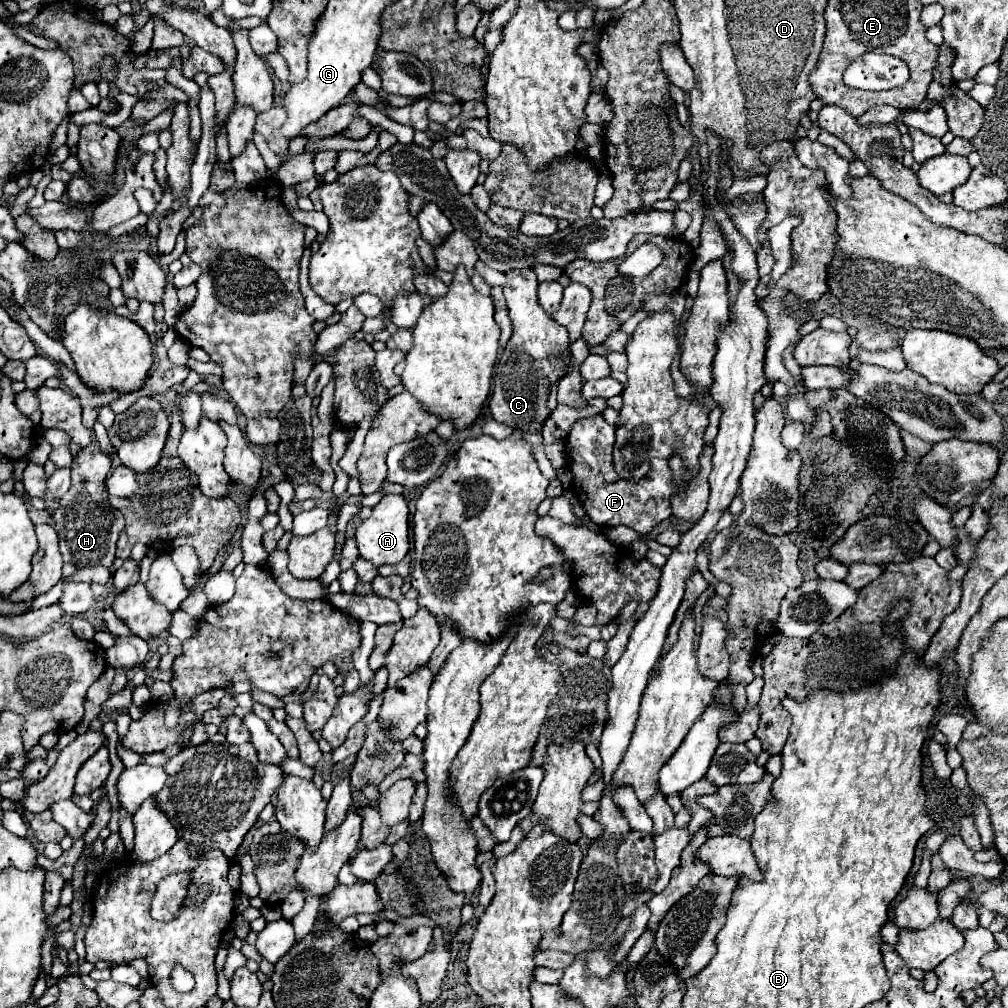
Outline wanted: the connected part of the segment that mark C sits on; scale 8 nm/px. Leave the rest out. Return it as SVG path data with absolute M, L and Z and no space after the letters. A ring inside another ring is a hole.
M530 268L506 272L506 284L502 286L514 332L494 366L490 412L496 422L502 422L520 432L542 432L550 414L546 406L550 386L564 378L572 366L570 360L562 360L570 348L568 332L564 326L552 322L550 314L546 314L544 308L536 302L536 288L538 280ZM552 356L554 360L550 360Z

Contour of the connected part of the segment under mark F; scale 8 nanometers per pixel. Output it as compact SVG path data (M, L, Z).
M602 414L580 418L578 424L572 426L566 448L570 470L574 474L572 488L576 490L578 500L582 502L584 510L598 526L628 526L636 530L640 536L650 534L662 520L670 518L670 496L674 492L672 472L668 468L668 460L652 460L652 470L640 480L630 482L618 478L612 466L612 446L616 442L614 426L610 426Z

